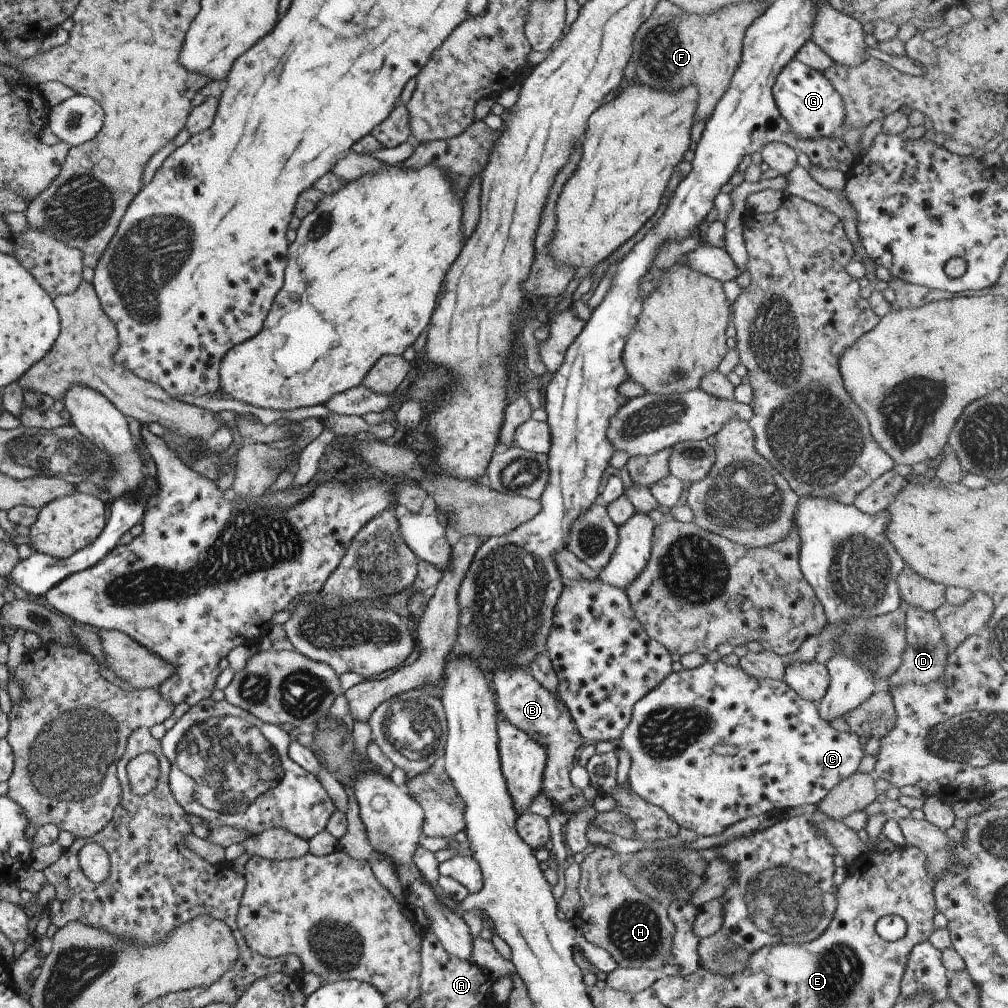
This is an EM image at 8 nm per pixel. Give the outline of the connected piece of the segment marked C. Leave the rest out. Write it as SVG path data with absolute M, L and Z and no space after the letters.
M722 661L706 662L692 669L682 669L678 672L671 671L653 690L640 698L632 706L629 724L625 726L618 738L617 747L623 748L629 756L630 767L627 771L627 783L639 798L645 802L663 809L677 826L691 830L695 836L711 836L721 834L727 826L744 820L749 816L759 816L773 810L789 810L807 804L815 804L827 796L831 788L843 782L847 776L857 772L857 766L863 758L862 745L859 744L858 735L853 731L837 732L825 720L819 718L816 711L817 705L801 698L793 692L782 680L756 679L747 676L737 666L730 666Z

